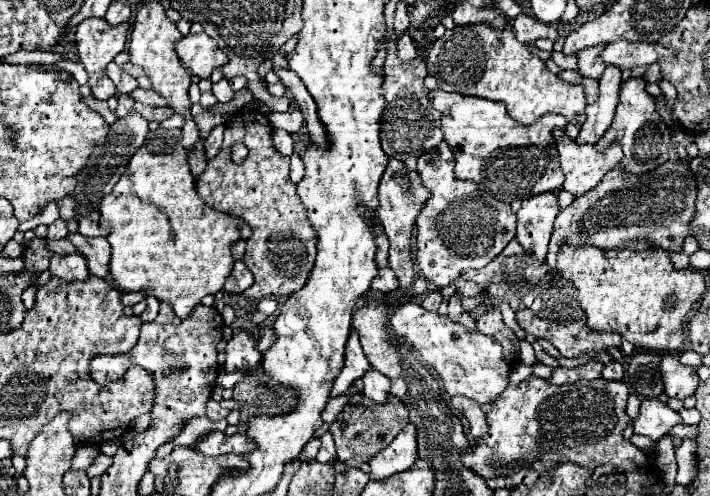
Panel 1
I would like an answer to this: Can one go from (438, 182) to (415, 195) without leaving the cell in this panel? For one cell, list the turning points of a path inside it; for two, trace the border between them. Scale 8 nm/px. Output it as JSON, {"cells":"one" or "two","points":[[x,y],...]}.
{"cells":"two","points":[[416,171],[419,173],[423,186],[431,191],[432,198],[429,198],[424,208],[420,209],[420,214],[416,221],[415,250]]}

